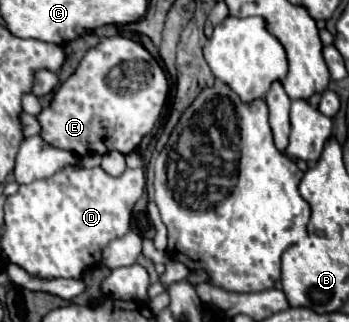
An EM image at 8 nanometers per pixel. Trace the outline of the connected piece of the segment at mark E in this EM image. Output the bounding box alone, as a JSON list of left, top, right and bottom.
[37,35,169,155]

